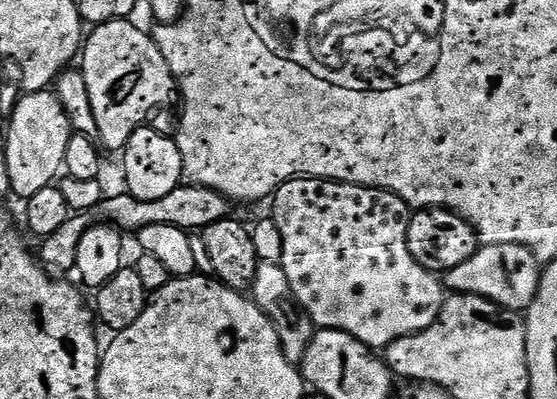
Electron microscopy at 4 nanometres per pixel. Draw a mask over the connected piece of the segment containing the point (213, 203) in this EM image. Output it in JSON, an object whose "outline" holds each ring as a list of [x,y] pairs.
{"outline":[[[182,184],[178,188],[174,188],[174,192],[170,192],[170,196],[162,196],[162,200],[138,200],[130,193],[121,192],[121,194],[114,195],[113,198],[112,195],[105,197],[104,201],[86,212],[73,213],[66,220],[66,224],[62,224],[62,228],[58,228],[58,232],[54,232],[49,238],[45,238],[39,243],[38,258],[45,267],[51,268],[53,271],[69,270],[72,272],[76,269],[78,244],[92,226],[107,224],[116,227],[121,232],[129,232],[128,230],[139,232],[142,228],[150,228],[150,224],[174,224],[174,228],[182,228],[189,232],[202,232],[210,224],[229,217],[228,206],[230,207],[229,199],[223,198],[218,192],[205,186]]]}

